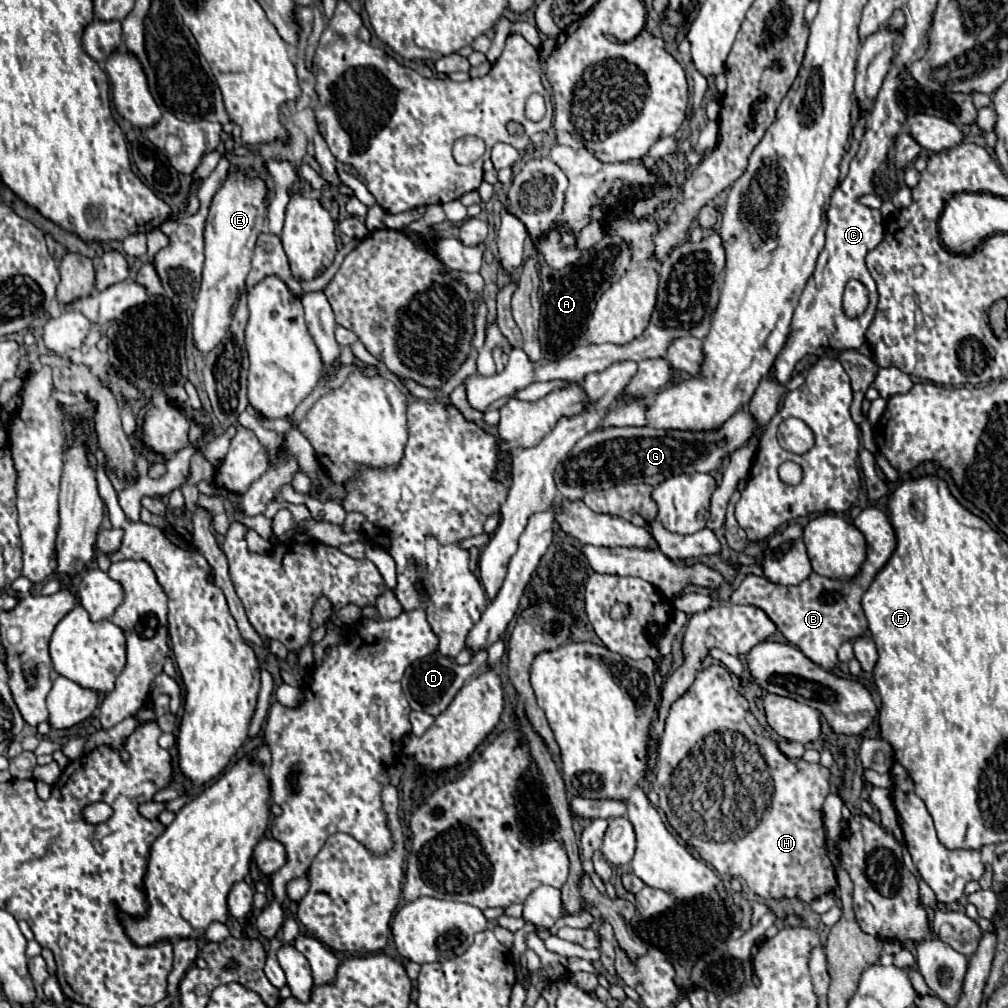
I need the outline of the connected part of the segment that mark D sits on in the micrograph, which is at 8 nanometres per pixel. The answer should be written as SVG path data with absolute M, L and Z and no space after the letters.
M486 650L484 652L478 652L476 658L466 664L466 666L460 666L454 662L454 658L448 658L448 656L442 656L440 652L432 652L430 656L414 662L406 672L404 672L404 678L402 678L402 690L406 694L406 700L410 704L410 708L422 708L426 710L426 714L430 716L438 716L442 714L448 704L452 702L452 696L458 694L458 690L472 678L472 674L486 664Z

